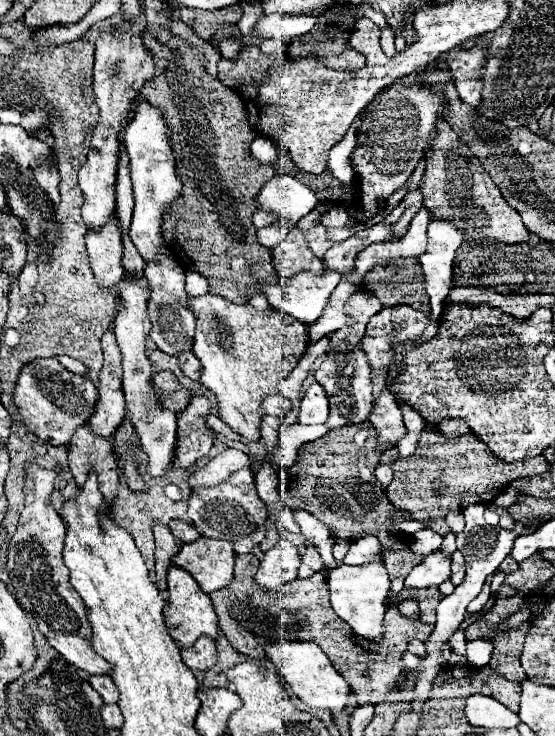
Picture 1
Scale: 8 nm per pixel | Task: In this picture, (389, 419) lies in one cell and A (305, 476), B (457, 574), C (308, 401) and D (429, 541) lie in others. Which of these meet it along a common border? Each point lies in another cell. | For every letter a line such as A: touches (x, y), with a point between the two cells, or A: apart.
A: touches (376, 435)
B: apart
C: apart
D: apart

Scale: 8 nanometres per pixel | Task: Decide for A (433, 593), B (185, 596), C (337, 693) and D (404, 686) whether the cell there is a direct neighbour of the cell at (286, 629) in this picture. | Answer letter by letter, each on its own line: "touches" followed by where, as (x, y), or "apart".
A: touches (426, 621)
B: touches (214, 611)
C: touches (320, 648)
D: touches (395, 680)

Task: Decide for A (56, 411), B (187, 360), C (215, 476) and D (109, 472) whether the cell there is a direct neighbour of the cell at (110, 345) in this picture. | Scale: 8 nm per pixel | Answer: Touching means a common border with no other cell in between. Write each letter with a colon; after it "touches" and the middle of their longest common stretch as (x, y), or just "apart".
A: touches (95, 404)
B: apart
C: apart
D: touches (95, 432)

